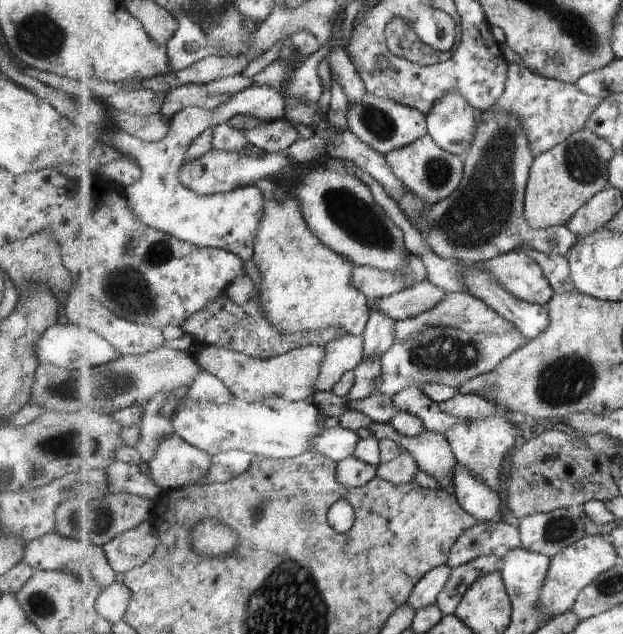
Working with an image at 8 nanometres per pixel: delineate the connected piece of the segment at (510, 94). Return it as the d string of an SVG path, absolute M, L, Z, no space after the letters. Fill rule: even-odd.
M517 64L509 65L505 92L491 107L505 113L512 113L522 121L523 132L529 137L530 150L539 156L571 135L586 128L596 108L605 100L583 92L576 84L566 83L532 73Z

